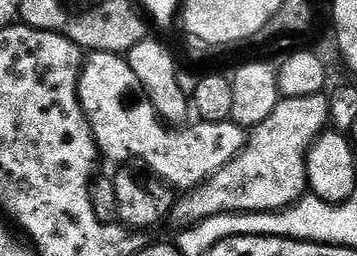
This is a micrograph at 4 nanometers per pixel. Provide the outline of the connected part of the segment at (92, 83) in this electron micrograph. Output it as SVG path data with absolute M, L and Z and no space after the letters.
M93 51L92 54L84 60L81 68L81 76L77 82L77 96L81 102L83 113L93 130L93 136L97 142L97 150L102 156L105 155L117 165L129 165L132 159L142 159L155 174L158 175L162 184L176 189L181 193L189 193L194 189L212 179L217 171L222 171L229 162L246 145L246 128L232 121L224 123L207 123L204 121L194 122L194 127L185 127L182 131L168 131L161 124L161 119L157 116L158 108L154 106L141 83L137 80L136 74L132 71L128 58L111 51Z

